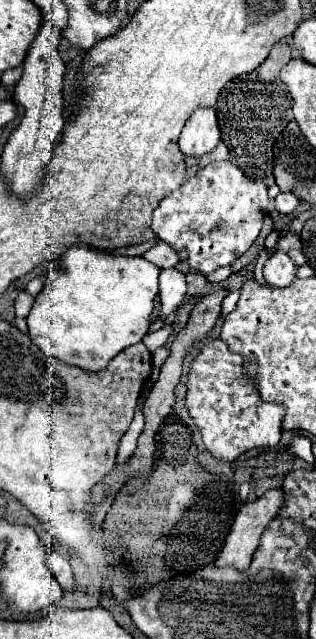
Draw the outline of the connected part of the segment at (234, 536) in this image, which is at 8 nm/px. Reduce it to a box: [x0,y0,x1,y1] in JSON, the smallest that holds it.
[216,488,286,572]

